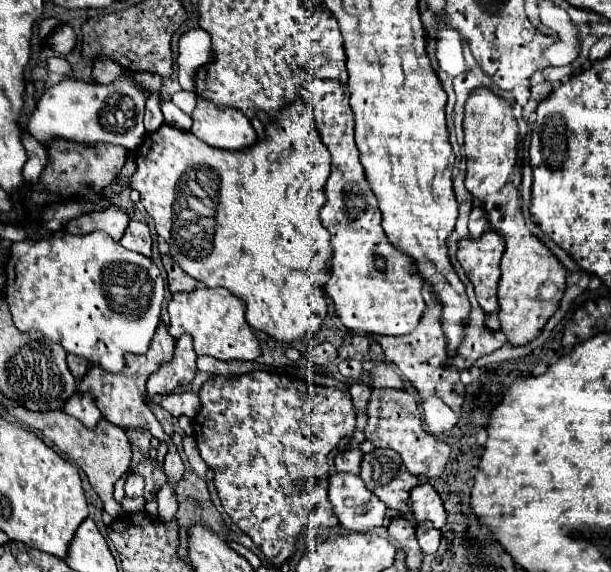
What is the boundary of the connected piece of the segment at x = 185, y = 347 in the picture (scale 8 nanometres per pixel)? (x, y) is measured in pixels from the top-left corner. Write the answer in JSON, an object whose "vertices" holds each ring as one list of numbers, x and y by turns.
{"vertices":[[181,335,175,343,173,359,167,365,161,365,147,380,147,395,169,394,175,387,191,383,195,377,195,371,197,371,197,367,195,367,193,337]]}

